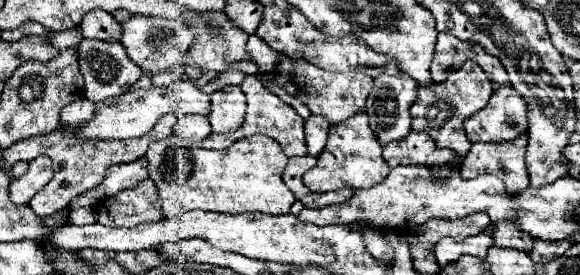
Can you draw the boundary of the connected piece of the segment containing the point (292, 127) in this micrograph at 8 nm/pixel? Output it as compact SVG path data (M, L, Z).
M254 76L244 78L242 90L246 92L247 102L246 120L244 120L244 124L238 130L234 130L232 134L222 134L222 136L212 134L212 136L208 136L204 140L206 148L216 148L226 138L230 138L234 142L234 140L240 140L240 138L252 136L252 134L264 134L264 136L276 140L282 146L282 150L284 150L286 156L306 156L308 150L306 150L306 140L304 140L304 118L298 116L298 112L292 106L284 104L278 96L274 95L270 90L266 90L258 80L254 80Z

